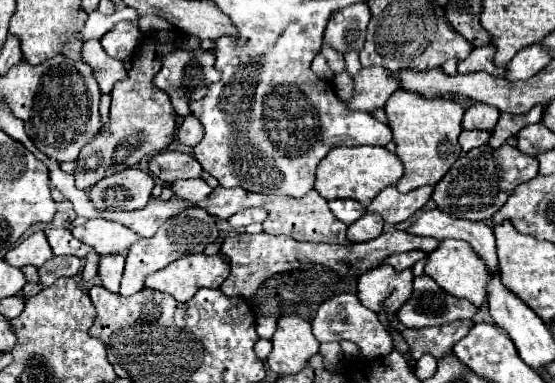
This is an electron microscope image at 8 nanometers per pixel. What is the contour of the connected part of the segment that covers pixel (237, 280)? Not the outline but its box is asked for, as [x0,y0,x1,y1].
[220,231,438,299]

